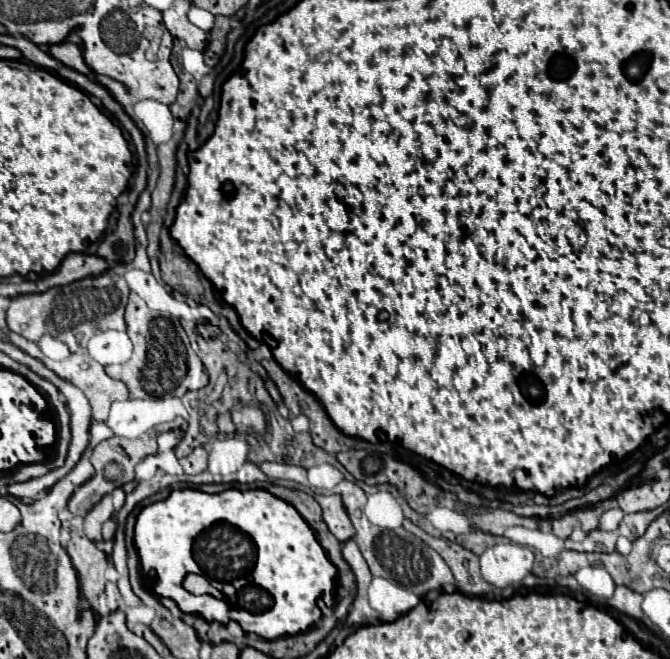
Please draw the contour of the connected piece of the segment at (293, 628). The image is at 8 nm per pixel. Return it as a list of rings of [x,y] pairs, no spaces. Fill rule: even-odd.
[[[174,490],[166,500],[146,506],[136,520],[134,544],[140,556],[140,566],[144,572],[154,570],[156,580],[152,592],[162,598],[172,598],[182,612],[198,614],[206,622],[228,624],[232,618],[236,622],[236,608],[230,600],[214,596],[194,596],[182,588],[182,580],[188,572],[198,574],[198,562],[194,562],[194,538],[202,530],[210,530],[214,522],[218,524],[218,558],[212,562],[228,562],[228,542],[246,542],[244,536],[250,536],[254,542],[254,576],[256,604],[250,604],[246,610],[246,622],[238,622],[244,632],[254,632],[264,640],[276,640],[282,636],[294,636],[298,632],[310,630],[322,618],[322,606],[332,606],[332,588],[336,588],[336,566],[326,558],[322,546],[318,544],[314,532],[296,512],[296,508],[266,490],[226,490],[220,494],[204,494],[198,490]],[[230,526],[238,526],[236,536],[230,532]]]

